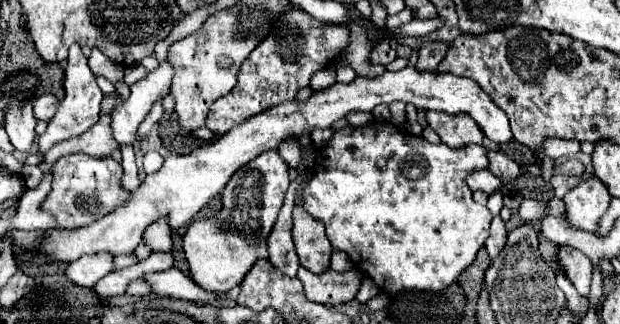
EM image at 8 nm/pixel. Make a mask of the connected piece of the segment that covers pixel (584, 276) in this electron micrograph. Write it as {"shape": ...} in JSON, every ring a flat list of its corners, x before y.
{"shape":[[560,245,558,247,558,265,564,269,566,277,572,281,576,291,582,297,588,297,592,269,594,269,592,261,588,261,582,251,568,247,568,245]]}

